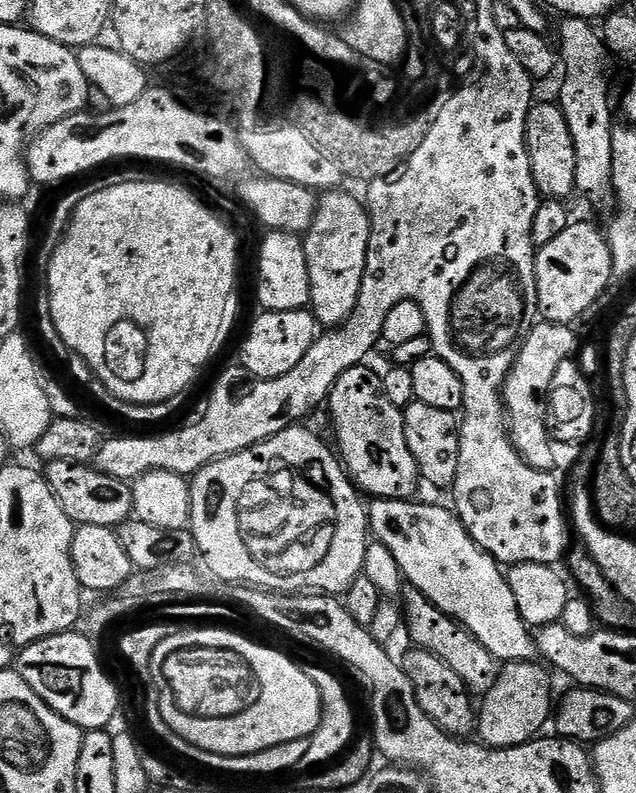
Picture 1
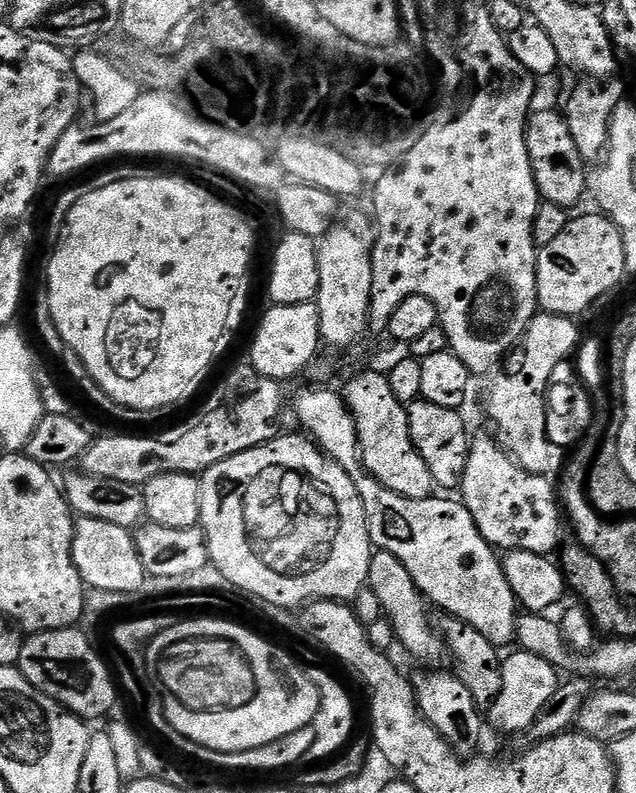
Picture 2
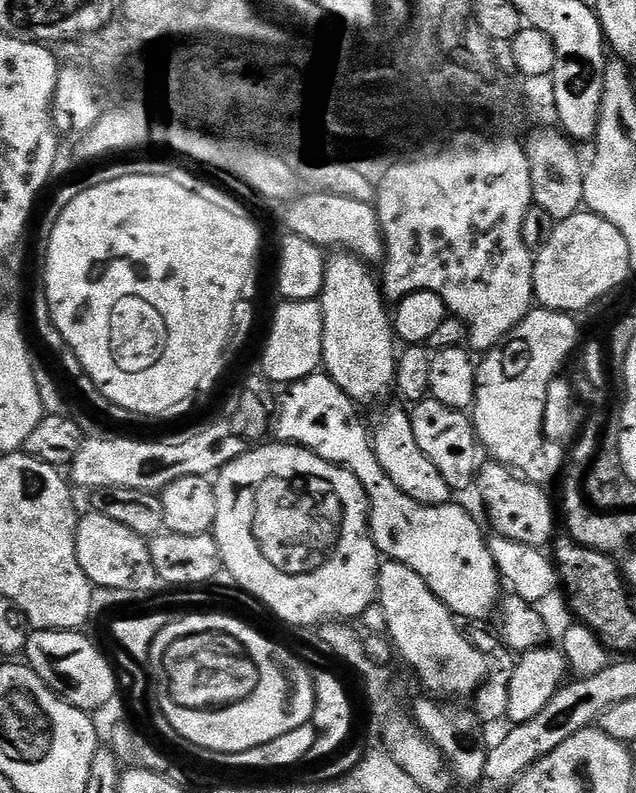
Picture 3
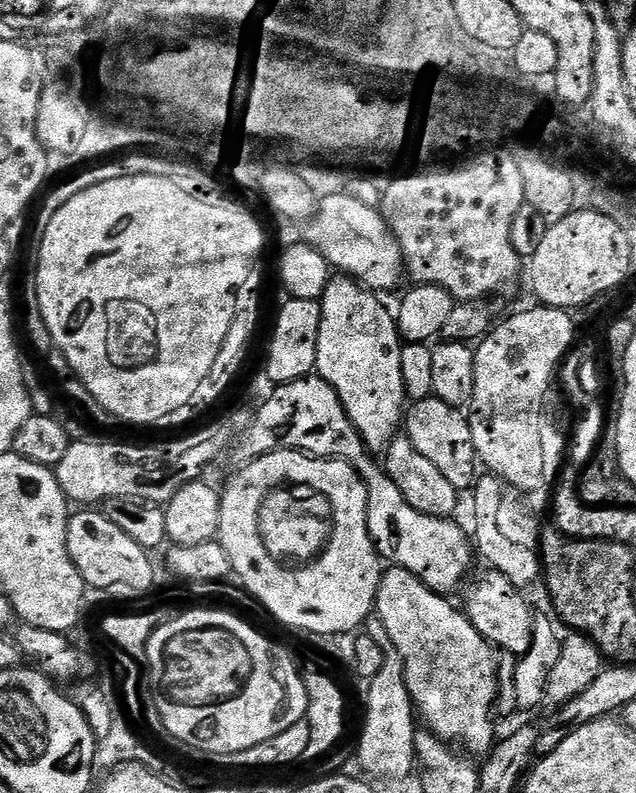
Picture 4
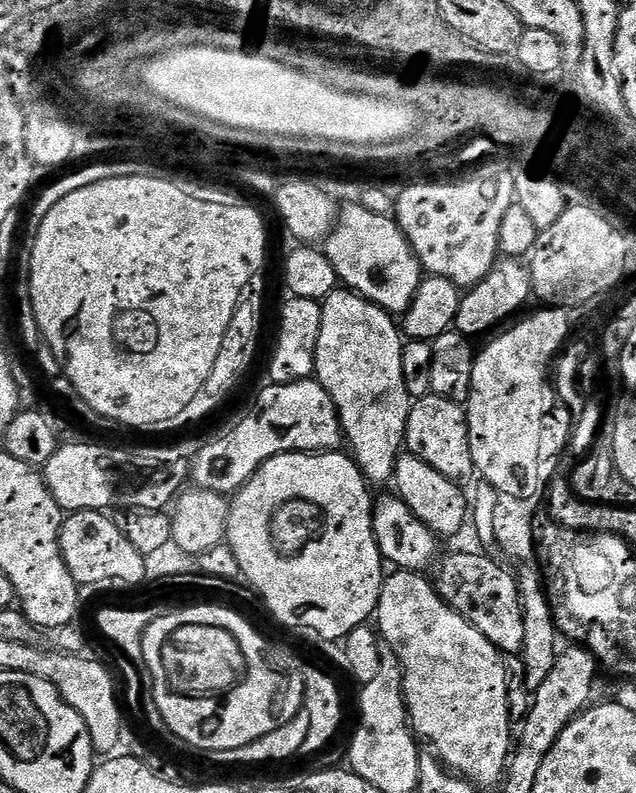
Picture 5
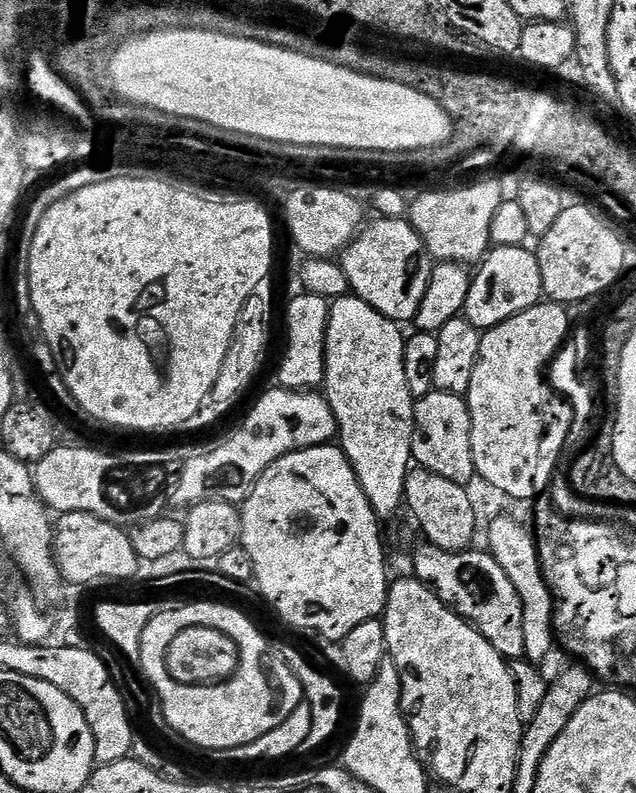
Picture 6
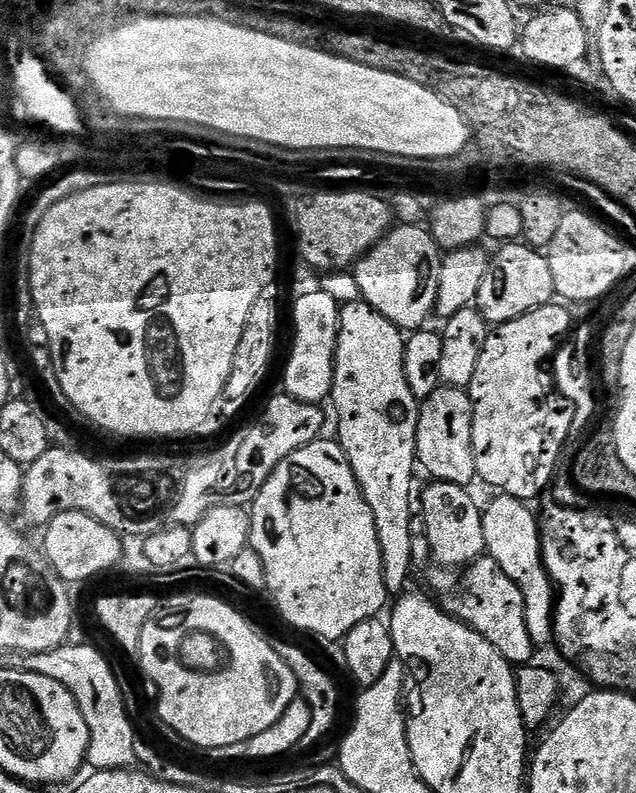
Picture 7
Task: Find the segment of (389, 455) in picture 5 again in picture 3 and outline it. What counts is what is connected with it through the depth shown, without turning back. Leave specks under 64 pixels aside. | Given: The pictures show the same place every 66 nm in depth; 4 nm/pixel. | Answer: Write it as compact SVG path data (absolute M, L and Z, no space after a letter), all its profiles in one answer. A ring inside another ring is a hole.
M336 254L336 256L327 261L324 265L324 285L320 291L318 297L320 305L322 306L322 326L324 327L324 333L322 334L322 368L327 372L328 377L334 382L338 382L338 386L342 386L342 390L346 390L346 394L351 400L357 402L363 402L363 400L380 400L389 391L393 391L396 383L396 357L398 355L398 344L394 339L394 333L392 330L392 321L390 319L389 309L384 309L386 305L385 299L382 297L382 288L374 277L368 273L369 268L362 260L351 254Z

